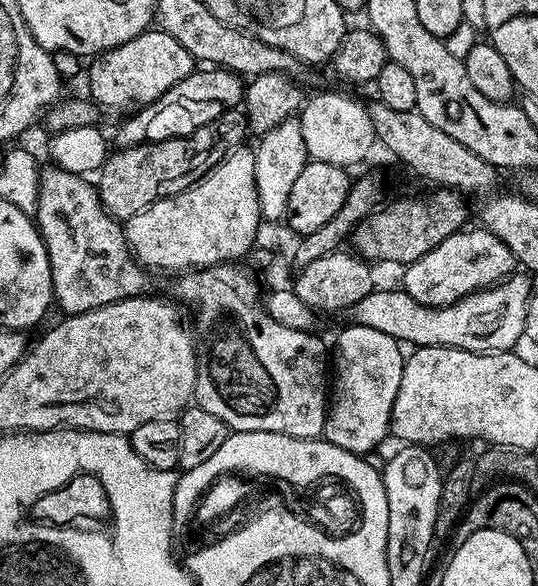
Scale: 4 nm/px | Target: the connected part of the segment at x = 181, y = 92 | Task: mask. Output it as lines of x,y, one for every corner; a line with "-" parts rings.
200,67
186,79
174,83
157,101
145,104
137,113
132,113
116,129
115,144
122,149
135,145
147,145
149,141
165,141
171,137
181,136
180,109
185,109
194,116
203,118
204,105
211,111
237,108
243,102
246,85
238,73
221,67

